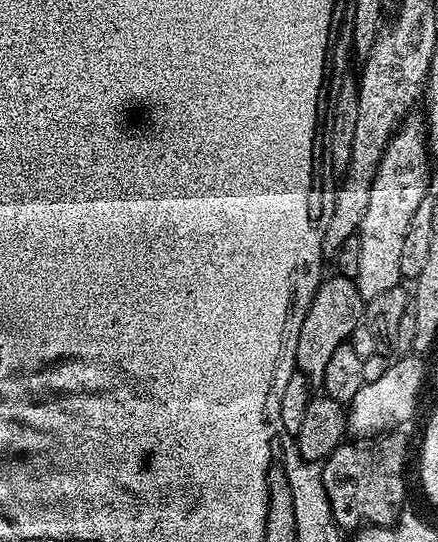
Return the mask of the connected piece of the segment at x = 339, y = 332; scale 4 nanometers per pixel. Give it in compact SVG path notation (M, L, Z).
M338 274L330 276L320 280L319 288L309 302L305 322L301 322L301 334L297 338L295 367L311 382L322 381L330 355L337 350L337 346L350 341L353 330L365 316L365 301L354 279Z

